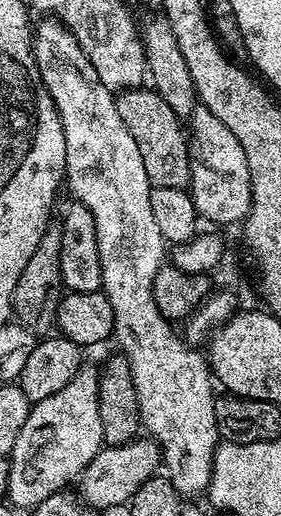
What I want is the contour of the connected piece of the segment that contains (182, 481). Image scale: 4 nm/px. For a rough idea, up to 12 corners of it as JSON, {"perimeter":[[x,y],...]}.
{"perimeter":[[63,22],[34,60],[90,208],[140,424],[185,499],[221,441],[207,357],[160,314],[166,243],[113,91]]}

